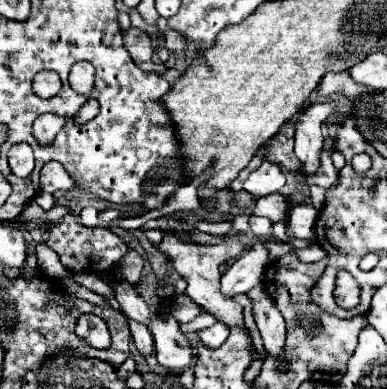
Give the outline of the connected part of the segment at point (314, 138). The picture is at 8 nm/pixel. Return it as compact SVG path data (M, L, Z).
M312 102L308 104L296 124L296 156L302 160L304 164L304 172L306 174L314 174L320 166L318 158L324 146L324 136L322 136L322 122L328 118L328 114L332 112L334 104L332 102Z

